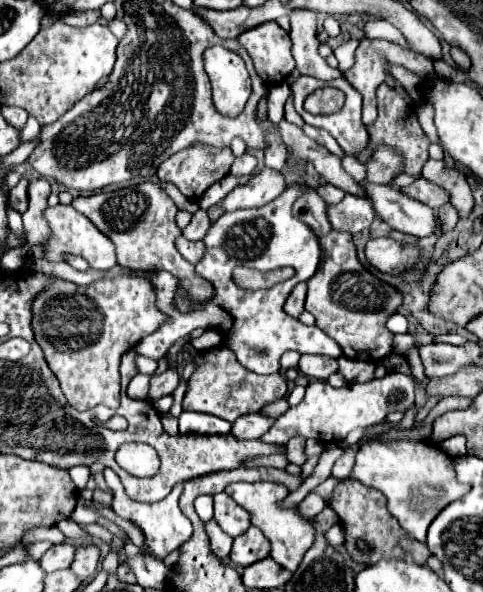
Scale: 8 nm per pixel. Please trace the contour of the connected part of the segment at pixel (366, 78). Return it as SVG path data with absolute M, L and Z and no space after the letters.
M363 39L360 41L360 46L356 50L356 64L344 72L344 78L362 94L364 98L364 106L362 106L362 122L364 126L370 126L374 120L376 120L376 88L384 82L386 78L386 60L392 64L402 64L404 68L416 72L418 76L422 78L430 78L434 76L434 66L432 66L432 60L428 60L426 56L422 54L416 54L416 52L410 52L410 50L404 50L400 48L398 44L383 40L383 39Z

